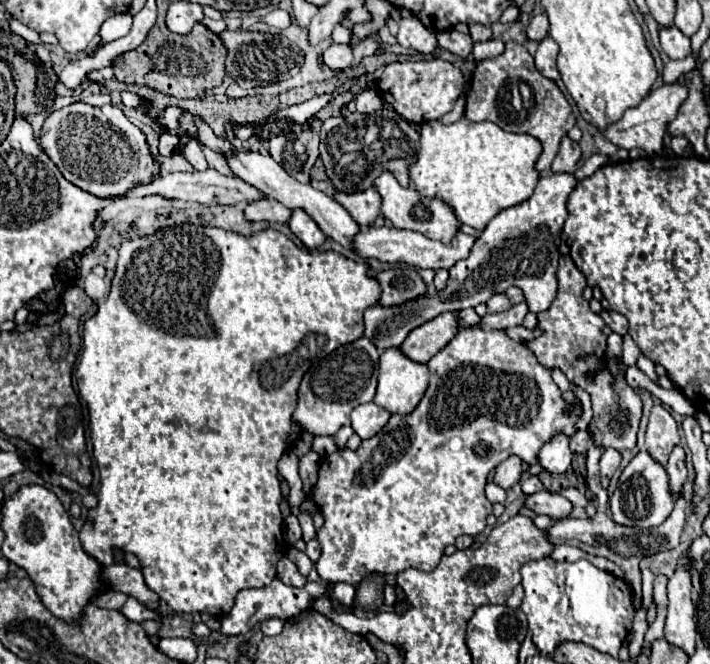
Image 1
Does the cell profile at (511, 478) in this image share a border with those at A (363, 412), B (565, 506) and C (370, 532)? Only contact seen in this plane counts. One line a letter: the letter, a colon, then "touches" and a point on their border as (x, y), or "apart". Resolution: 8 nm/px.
A: apart
B: apart
C: touches (504, 460)

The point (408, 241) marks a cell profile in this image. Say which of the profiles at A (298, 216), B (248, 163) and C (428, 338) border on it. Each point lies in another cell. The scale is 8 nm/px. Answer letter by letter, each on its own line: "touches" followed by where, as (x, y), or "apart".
A: apart
B: touches (354, 238)
C: apart

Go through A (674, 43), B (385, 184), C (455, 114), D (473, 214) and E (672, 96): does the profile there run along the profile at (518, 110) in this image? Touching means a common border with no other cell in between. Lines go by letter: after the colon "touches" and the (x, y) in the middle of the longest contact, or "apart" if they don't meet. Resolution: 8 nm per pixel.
A: apart
B: apart
C: touches (465, 104)
D: touches (513, 132)
E: apart

